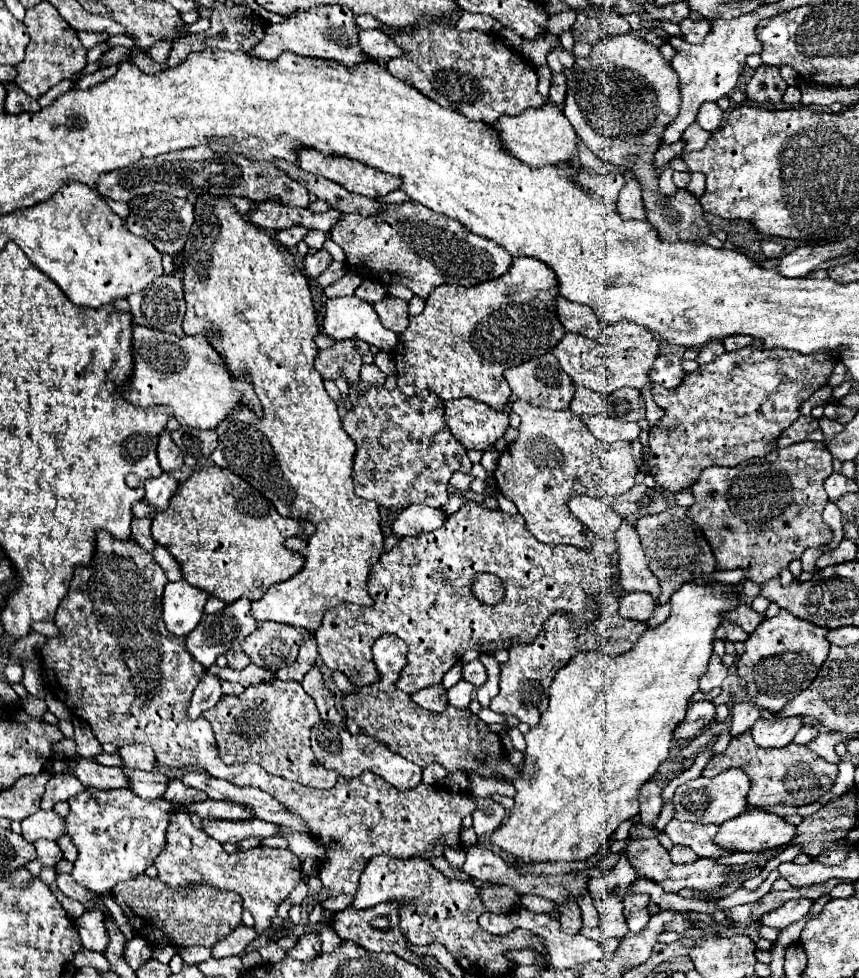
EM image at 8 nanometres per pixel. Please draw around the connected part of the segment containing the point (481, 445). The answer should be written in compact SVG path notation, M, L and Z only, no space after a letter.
M458 398L446 402L444 418L466 450L488 450L508 428L510 404L512 400L502 410L494 410L472 398Z

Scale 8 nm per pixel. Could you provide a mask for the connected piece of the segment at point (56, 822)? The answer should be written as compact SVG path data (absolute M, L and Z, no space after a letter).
M38 810L36 814L22 820L22 836L28 842L36 842L38 838L56 840L64 832L64 818L54 810L44 812Z

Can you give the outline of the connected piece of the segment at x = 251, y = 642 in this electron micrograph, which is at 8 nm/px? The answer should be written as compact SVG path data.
M264 622L240 646L252 664L266 670L280 670L294 664L300 644L308 638L308 630L290 624Z

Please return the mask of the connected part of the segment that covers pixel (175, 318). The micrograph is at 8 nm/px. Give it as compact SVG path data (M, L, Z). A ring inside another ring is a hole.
M160 276L144 292L128 296L134 324L160 332L184 336L182 318L186 312L182 280L178 276Z

